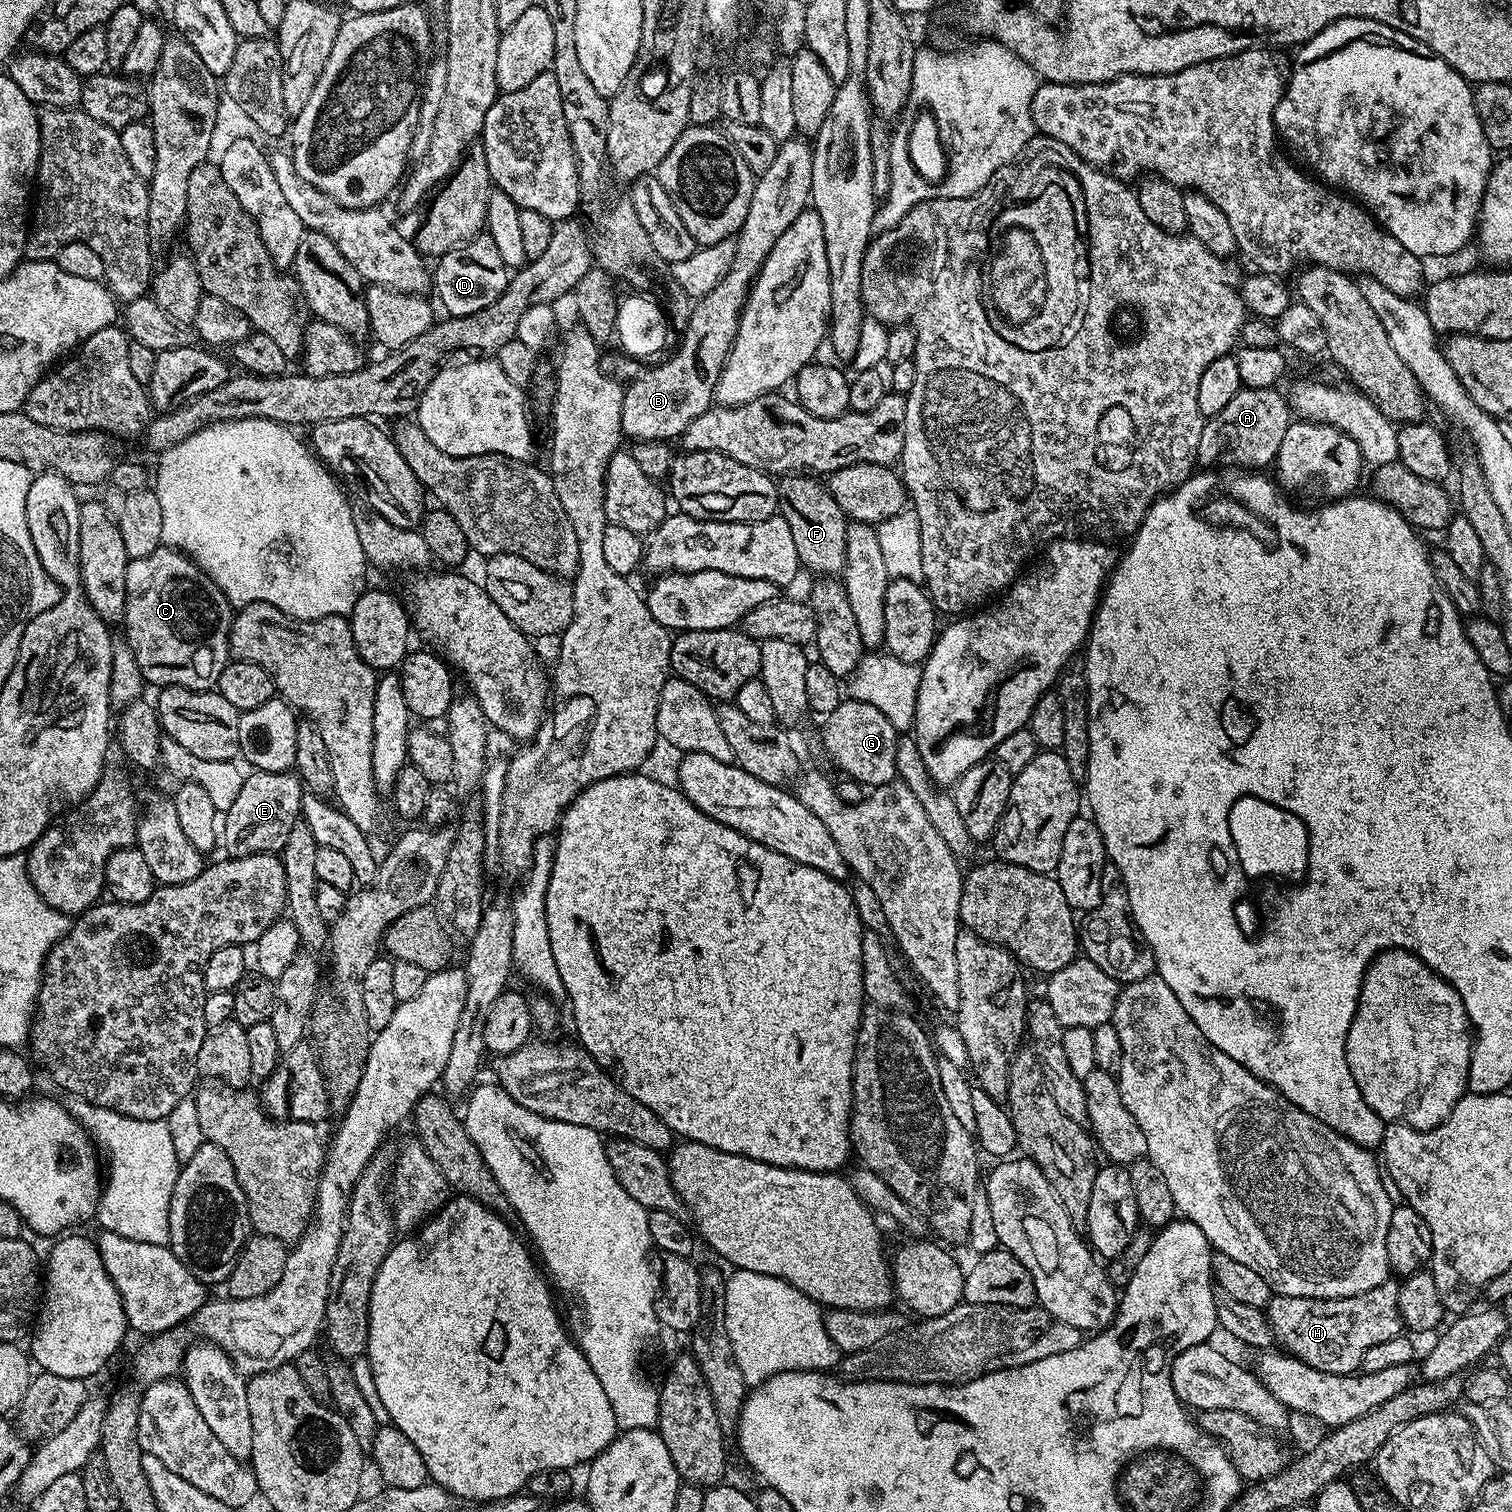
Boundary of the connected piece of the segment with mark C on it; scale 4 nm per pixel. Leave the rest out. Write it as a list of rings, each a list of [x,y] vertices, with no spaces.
[[[161,546],[158,550],[154,550],[154,554],[150,554],[146,558],[129,560],[128,569],[126,570],[126,610],[124,611],[122,629],[124,628],[125,634],[128,635],[125,636],[126,642],[134,650],[134,658],[138,658],[138,666],[142,669],[145,681],[149,685],[167,686],[169,684],[177,684],[183,688],[193,688],[196,692],[209,691],[215,685],[217,678],[222,674],[224,667],[230,663],[228,635],[230,634],[233,615],[233,606],[226,598],[223,590],[185,553],[177,552],[174,548]]]

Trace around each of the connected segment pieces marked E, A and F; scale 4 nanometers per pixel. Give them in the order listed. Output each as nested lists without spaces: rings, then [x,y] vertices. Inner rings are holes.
[[[253,771],[245,775],[244,785],[234,798],[234,806],[222,816],[222,848],[229,857],[271,852],[279,854],[290,838],[290,830],[301,819],[302,785],[291,771],[268,773]],[[224,824],[224,828],[223,828]]]
[[[1241,387],[1238,394],[1234,394],[1232,401],[1222,410],[1218,410],[1218,414],[1207,417],[1202,426],[1202,438],[1198,438],[1198,450],[1196,451],[1196,464],[1204,470],[1264,470],[1264,467],[1275,465],[1278,449],[1282,446],[1282,438],[1286,438],[1286,430],[1294,423],[1294,413],[1290,407],[1290,400],[1287,395],[1280,393],[1279,387],[1275,388],[1246,388]]]
[[[784,474],[778,480],[778,512],[790,526],[794,538],[794,547],[798,549],[798,558],[805,569],[817,572],[820,578],[836,578],[844,571],[846,562],[846,530],[849,521],[828,493],[827,487],[820,484],[812,474]]]

